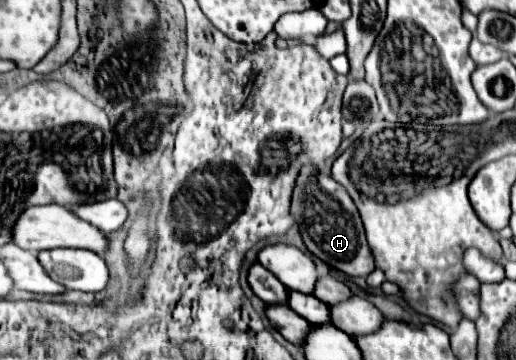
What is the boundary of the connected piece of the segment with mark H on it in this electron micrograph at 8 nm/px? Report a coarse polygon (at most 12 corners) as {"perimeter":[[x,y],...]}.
{"perimeter":[[312,166],[290,214],[306,248],[348,276],[376,268],[360,212]]}

